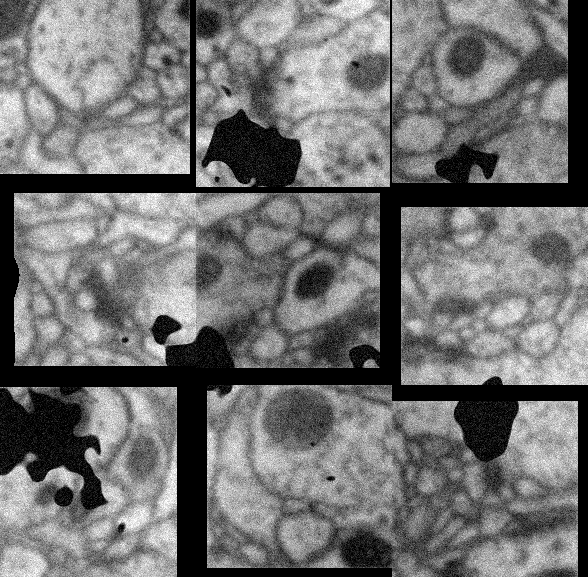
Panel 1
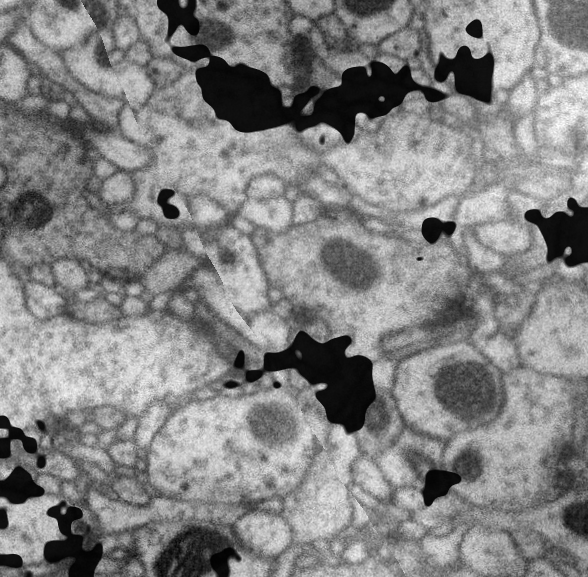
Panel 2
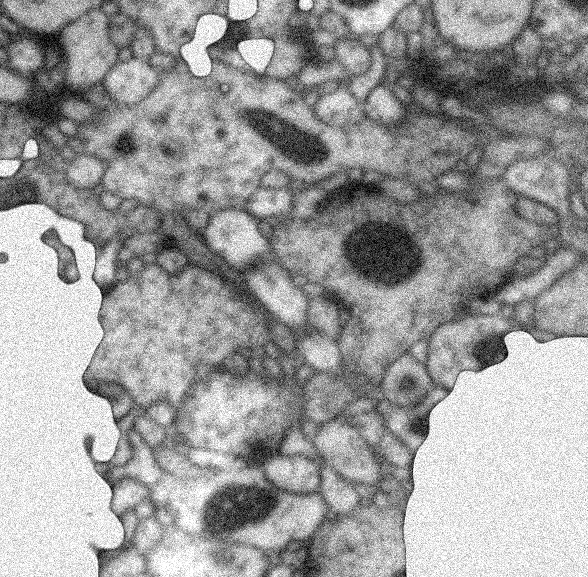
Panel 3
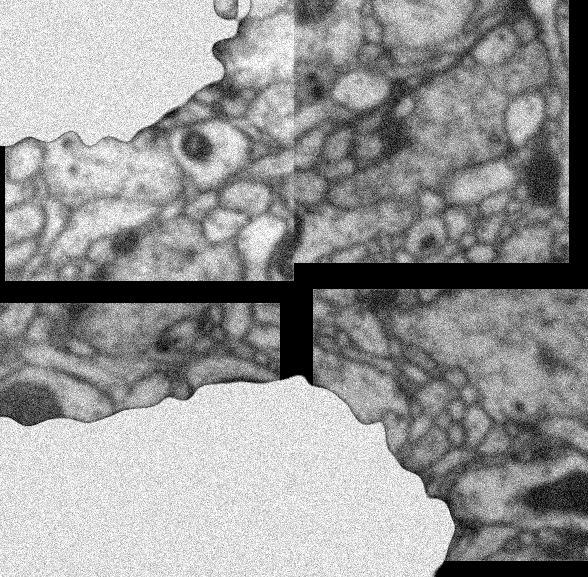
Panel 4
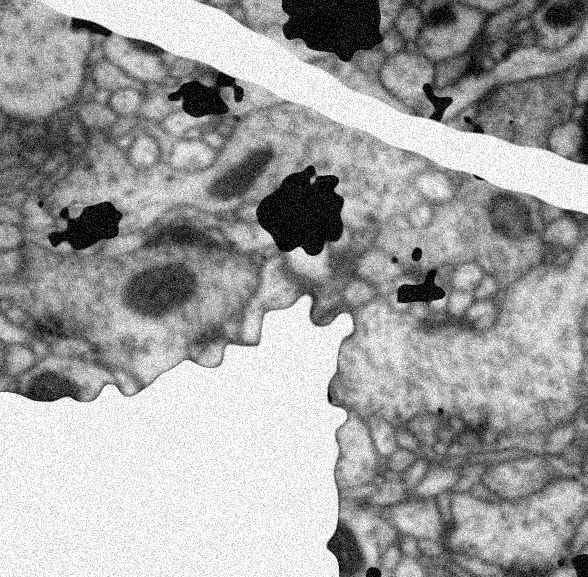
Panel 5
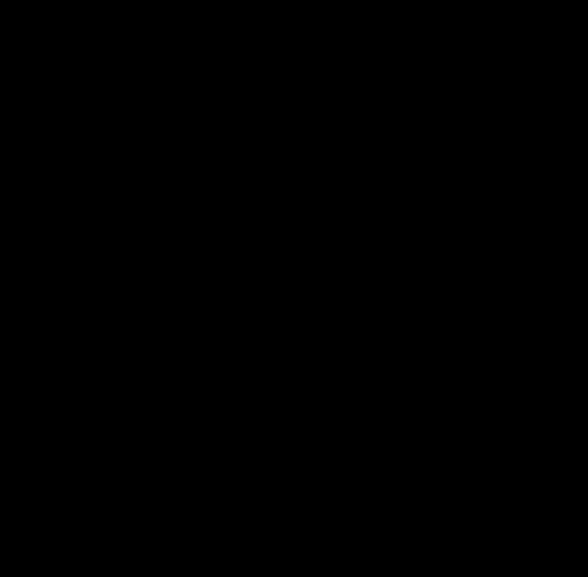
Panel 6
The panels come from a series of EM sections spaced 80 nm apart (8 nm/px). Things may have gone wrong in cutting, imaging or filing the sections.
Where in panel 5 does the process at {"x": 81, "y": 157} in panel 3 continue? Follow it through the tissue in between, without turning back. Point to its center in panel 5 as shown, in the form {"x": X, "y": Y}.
{"x": 435, "y": 187}

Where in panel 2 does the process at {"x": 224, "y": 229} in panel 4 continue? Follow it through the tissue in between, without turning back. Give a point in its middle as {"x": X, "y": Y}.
{"x": 271, "y": 215}

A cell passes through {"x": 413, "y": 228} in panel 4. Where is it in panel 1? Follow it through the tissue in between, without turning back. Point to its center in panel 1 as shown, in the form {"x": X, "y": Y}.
{"x": 512, "y": 310}

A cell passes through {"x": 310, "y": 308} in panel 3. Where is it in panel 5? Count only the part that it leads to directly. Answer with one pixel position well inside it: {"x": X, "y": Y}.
{"x": 215, "y": 354}

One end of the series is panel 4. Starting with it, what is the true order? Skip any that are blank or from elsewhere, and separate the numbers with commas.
4, 1, 2, 5, 3

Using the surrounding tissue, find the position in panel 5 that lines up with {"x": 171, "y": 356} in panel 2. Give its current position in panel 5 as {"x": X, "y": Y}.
{"x": 358, "y": 352}

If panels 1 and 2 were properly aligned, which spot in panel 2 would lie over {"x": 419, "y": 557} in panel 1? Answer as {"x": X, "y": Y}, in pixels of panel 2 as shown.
{"x": 125, "y": 524}

